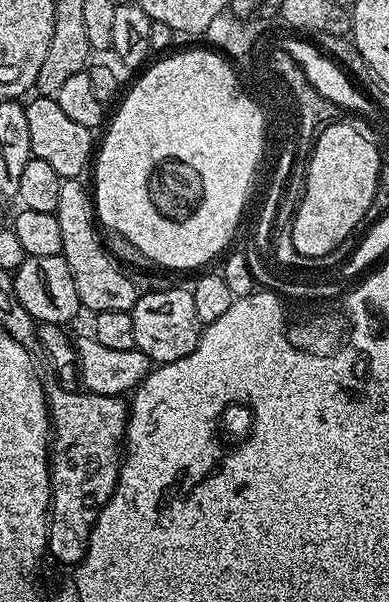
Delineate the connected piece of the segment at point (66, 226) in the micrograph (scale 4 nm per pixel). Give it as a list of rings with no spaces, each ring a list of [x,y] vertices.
[[[65,179],[59,187],[59,207],[56,214],[63,239],[61,256],[65,258],[67,267],[71,267],[71,279],[75,279],[75,291],[79,291],[81,304],[86,310],[90,309],[90,314],[96,315],[103,311],[130,311],[138,299],[139,289],[133,286],[132,279],[121,270],[120,263],[105,250],[105,245],[97,234],[99,225],[95,220],[95,201],[87,185],[85,190],[83,182],[81,179]]]

